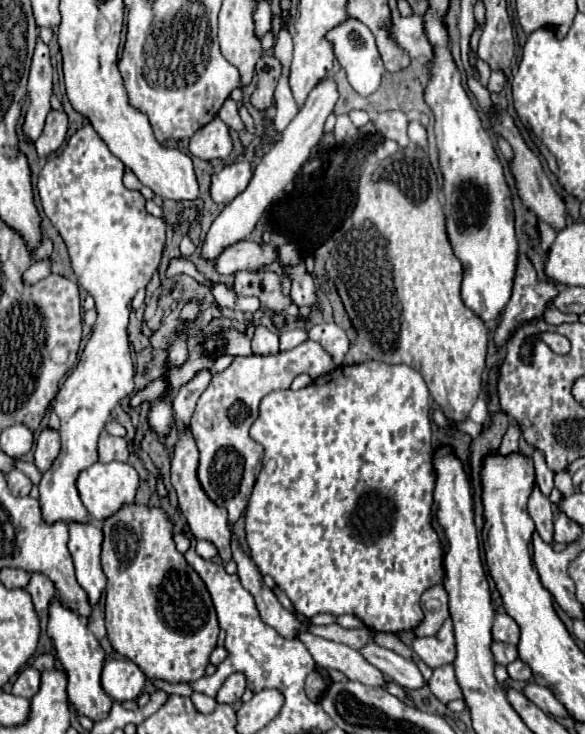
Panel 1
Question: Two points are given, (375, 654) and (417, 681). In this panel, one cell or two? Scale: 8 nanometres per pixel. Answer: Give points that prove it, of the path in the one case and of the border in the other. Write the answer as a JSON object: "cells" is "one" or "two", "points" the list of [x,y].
{"cells":"one","points":[[390,656]]}

